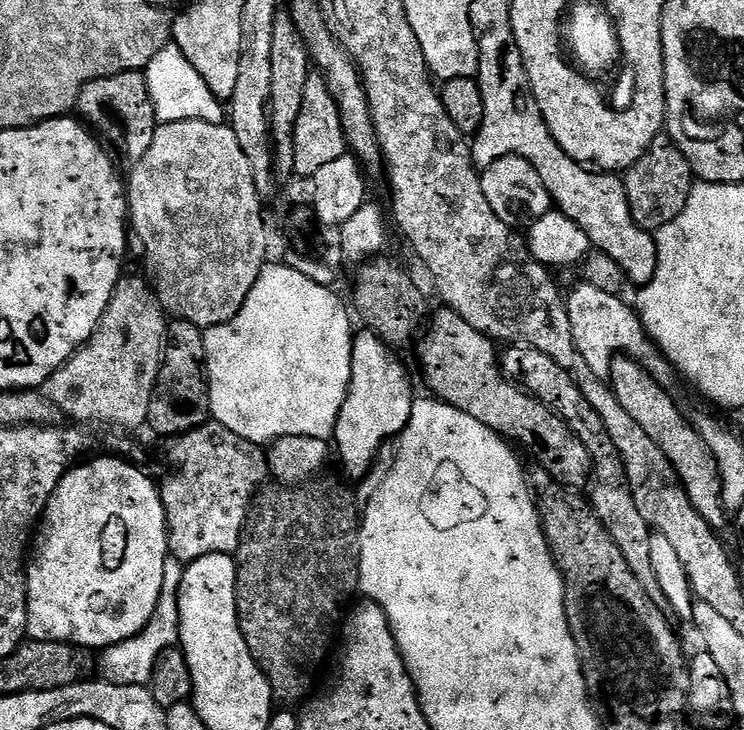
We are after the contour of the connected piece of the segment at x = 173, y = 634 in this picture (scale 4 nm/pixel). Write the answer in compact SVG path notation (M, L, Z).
M169 558L164 567L164 577L162 578L162 590L160 591L160 601L156 607L156 612L150 618L150 622L134 638L126 642L118 642L114 646L103 649L101 658L98 660L98 668L102 671L103 679L109 684L121 684L122 686L138 686L139 684L148 686L152 683L154 666L158 658L167 648L174 648L180 642L180 611L178 610L178 594L182 586L185 565L181 561Z

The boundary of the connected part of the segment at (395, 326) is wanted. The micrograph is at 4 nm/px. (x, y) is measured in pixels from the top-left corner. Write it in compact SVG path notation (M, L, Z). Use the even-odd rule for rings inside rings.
M373 258L359 265L356 285L352 288L352 300L356 303L355 315L358 320L360 315L363 327L386 342L389 348L400 350L403 344L411 345L417 339L418 333L429 319L430 311L428 312L428 300L424 297L423 290L394 261L384 259Z

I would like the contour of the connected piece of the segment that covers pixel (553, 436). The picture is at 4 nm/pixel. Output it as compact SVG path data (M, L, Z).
M443 311L431 317L430 327L423 333L424 341L422 341L422 336L419 343L415 345L416 352L420 355L420 368L424 371L424 380L428 383L429 390L432 391L429 393L435 399L462 410L462 414L470 414L470 418L482 422L482 426L486 426L492 432L497 432L499 436L504 437L513 445L521 444L537 460L535 463L545 468L565 488L583 489L592 479L592 456L588 452L587 443L575 436L567 422L557 416L552 409L547 408L541 400L536 399L535 396L529 396L523 387L517 386L505 377L500 370L497 345L489 336L474 330L474 326L470 326L470 322L463 320L457 312Z

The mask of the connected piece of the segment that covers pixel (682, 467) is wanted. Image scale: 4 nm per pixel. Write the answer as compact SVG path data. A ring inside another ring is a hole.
M617 356L612 361L610 383L618 402L650 434L650 439L658 445L658 450L666 454L666 458L674 466L678 478L684 483L684 493L690 502L702 514L706 523L720 526L726 515L726 509L720 498L720 467L716 464L710 446L700 436L695 423L684 417L682 409L676 405L676 400L663 388L661 381L647 372L637 360L628 356Z

